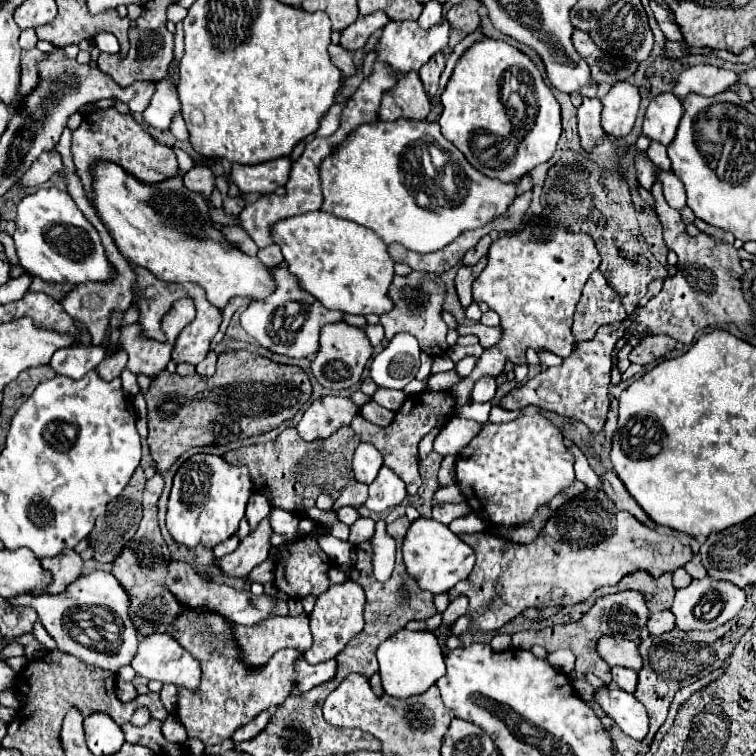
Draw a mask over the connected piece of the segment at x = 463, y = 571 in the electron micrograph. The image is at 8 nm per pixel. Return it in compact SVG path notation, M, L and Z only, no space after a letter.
M417 518L407 532L405 544L403 544L403 562L407 574L417 580L421 590L427 590L431 594L441 594L451 590L457 582L465 580L469 576L469 570L475 564L475 552L459 540L457 534L453 534L445 524L433 520L433 518Z

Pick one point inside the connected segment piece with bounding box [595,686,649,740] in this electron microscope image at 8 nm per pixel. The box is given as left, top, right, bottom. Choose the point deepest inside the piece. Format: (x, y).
(620, 705)

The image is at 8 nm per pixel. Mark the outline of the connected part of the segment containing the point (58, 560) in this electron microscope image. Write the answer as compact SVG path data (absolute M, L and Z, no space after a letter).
M65 550L55 558L43 558L43 570L51 570L51 586L41 590L39 594L59 594L63 592L73 580L81 576L83 560L75 550Z

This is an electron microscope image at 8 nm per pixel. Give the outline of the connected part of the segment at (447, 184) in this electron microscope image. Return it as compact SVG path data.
M403 118L395 122L379 120L353 130L339 146L337 154L331 154L321 164L321 188L325 196L321 210L377 232L385 244L399 242L405 248L421 254L437 252L453 242L459 234L485 226L501 216L515 200L515 184L503 184L479 174L479 170L475 170L465 156L441 136L437 122L431 124L425 120L415 122Z

